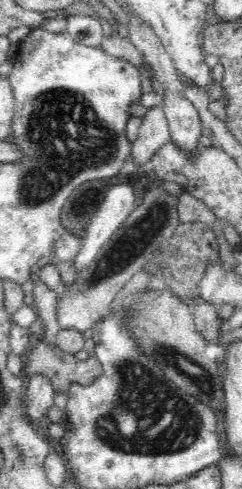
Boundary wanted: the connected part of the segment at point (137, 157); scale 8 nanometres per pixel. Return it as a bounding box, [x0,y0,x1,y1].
[131,106,170,166]

